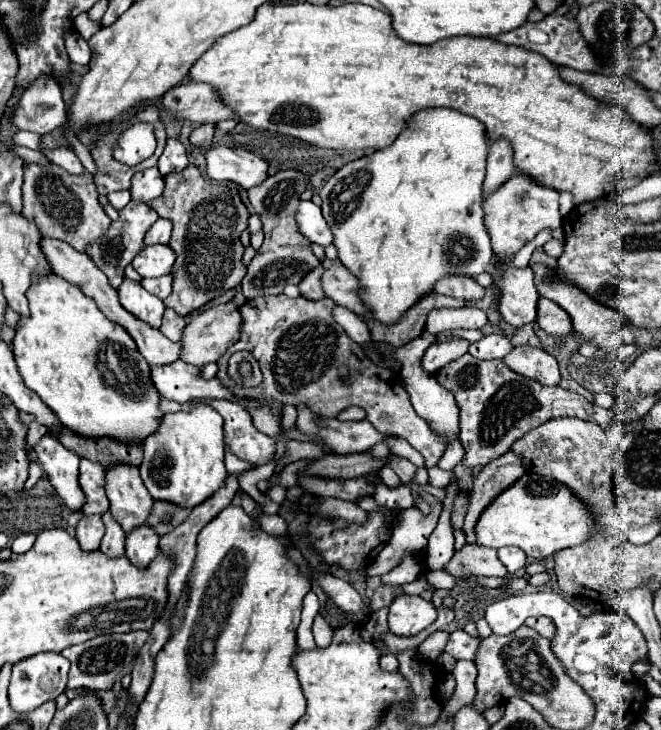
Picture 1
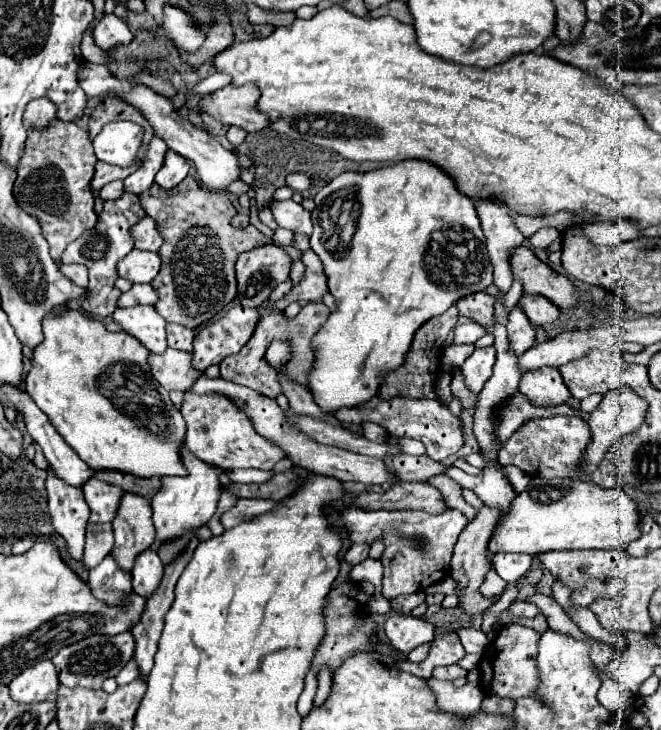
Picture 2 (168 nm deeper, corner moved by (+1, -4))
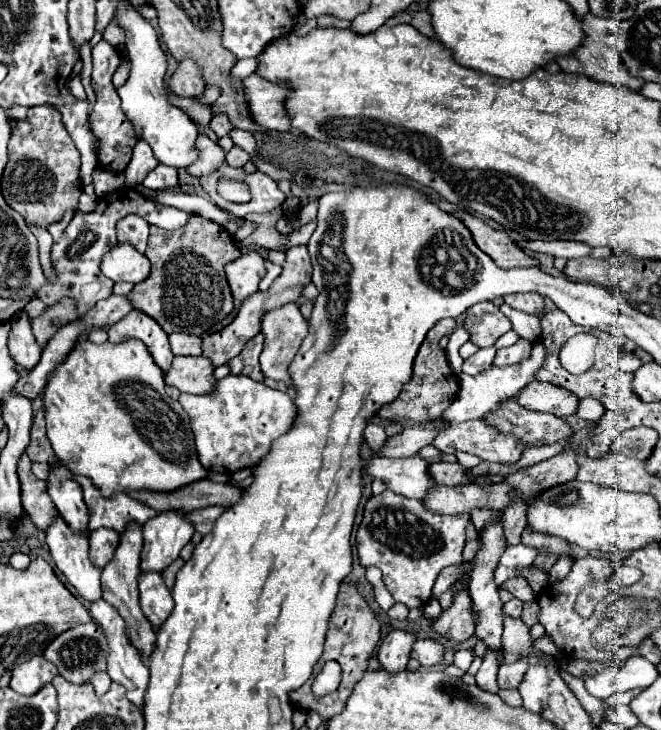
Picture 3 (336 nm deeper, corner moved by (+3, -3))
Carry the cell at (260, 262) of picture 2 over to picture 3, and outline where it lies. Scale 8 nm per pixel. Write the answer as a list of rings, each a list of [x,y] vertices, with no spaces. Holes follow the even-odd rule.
[[[249,251],[239,259],[227,263],[225,273],[233,297],[237,301],[243,301],[249,295],[257,293],[259,281],[265,275],[265,257],[261,257],[257,251]]]

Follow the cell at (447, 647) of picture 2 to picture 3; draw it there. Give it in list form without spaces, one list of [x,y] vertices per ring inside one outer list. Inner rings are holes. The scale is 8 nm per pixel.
[[[417,639],[411,651],[411,657],[417,659],[423,667],[435,667],[443,661],[445,655],[445,643],[443,639]]]

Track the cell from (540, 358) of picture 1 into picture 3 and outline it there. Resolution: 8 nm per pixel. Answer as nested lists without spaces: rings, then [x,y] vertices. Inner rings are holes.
[[[535,379],[527,387],[523,387],[523,391],[519,391],[517,403],[529,411],[567,417],[577,411],[579,399],[571,395],[571,391],[565,391],[561,387],[555,387],[553,383],[543,383]]]

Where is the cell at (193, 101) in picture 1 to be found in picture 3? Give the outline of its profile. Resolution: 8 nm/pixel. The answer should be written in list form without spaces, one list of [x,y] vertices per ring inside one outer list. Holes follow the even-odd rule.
[[[249,75],[243,79],[243,93],[251,111],[251,119],[263,129],[289,131],[291,123],[285,113],[283,101],[287,97],[287,87],[261,79],[259,75]]]

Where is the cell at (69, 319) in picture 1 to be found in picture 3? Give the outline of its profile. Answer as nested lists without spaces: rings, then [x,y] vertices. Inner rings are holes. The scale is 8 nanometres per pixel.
[[[79,339],[63,363],[47,377],[43,389],[47,437],[55,455],[67,463],[75,475],[93,479],[105,497],[125,489],[173,491],[175,487],[205,479],[207,469],[197,459],[187,413],[179,401],[167,397],[163,387],[163,371],[159,371],[147,347],[137,339],[125,339],[123,343],[107,341],[103,345]]]

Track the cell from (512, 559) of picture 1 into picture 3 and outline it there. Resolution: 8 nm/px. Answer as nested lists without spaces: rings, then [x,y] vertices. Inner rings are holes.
[[[523,543],[507,547],[505,553],[501,555],[501,561],[499,561],[497,569],[495,569],[495,583],[503,585],[507,579],[519,577],[521,571],[527,569],[533,563],[535,555],[537,555],[537,549],[527,547]]]

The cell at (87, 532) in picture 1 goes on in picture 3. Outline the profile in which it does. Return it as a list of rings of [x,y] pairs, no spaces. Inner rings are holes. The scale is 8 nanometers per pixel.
[[[95,529],[89,533],[89,559],[95,563],[95,567],[103,569],[105,563],[113,557],[115,547],[119,543],[119,533],[111,529]]]

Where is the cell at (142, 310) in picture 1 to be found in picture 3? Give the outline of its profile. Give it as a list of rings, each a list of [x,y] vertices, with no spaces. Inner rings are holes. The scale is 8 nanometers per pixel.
[[[133,309],[123,319],[113,323],[107,333],[109,333],[111,343],[119,343],[127,337],[135,337],[135,339],[143,341],[149,347],[155,363],[163,371],[167,371],[167,367],[171,367],[173,353],[171,353],[171,347],[167,341],[167,333],[155,323],[155,319],[151,319],[149,315],[143,315],[143,311]]]

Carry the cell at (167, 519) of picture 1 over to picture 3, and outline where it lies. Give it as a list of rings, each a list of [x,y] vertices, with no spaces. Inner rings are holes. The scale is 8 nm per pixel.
[[[179,557],[179,559],[175,559],[175,563],[171,563],[161,575],[163,575],[163,581],[165,581],[165,585],[169,587],[169,589],[173,589],[173,583],[175,583],[175,575],[177,575],[177,571],[183,567],[183,559]]]

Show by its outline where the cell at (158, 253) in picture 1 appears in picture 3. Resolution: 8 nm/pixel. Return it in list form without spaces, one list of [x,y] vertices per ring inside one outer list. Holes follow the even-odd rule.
[[[119,243],[115,249],[111,249],[103,257],[101,271],[113,281],[139,283],[139,281],[147,279],[147,275],[151,273],[151,263],[133,245]]]

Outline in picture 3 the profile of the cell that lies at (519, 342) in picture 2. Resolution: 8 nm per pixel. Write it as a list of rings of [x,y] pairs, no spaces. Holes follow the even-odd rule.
[[[519,339],[515,345],[505,347],[505,349],[497,349],[497,357],[495,357],[495,365],[511,365],[511,363],[519,363],[523,361],[531,351],[531,341],[527,339]]]

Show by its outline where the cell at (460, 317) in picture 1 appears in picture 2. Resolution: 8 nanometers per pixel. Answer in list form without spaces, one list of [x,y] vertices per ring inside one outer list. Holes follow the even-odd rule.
[[[465,322],[465,324],[457,326],[457,328],[453,330],[453,334],[455,334],[455,338],[453,338],[455,344],[475,344],[475,342],[485,334],[485,330],[483,330],[479,324]]]

